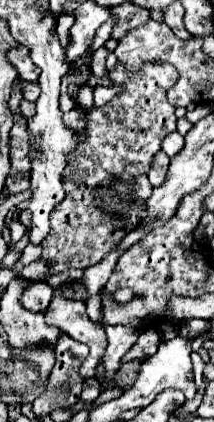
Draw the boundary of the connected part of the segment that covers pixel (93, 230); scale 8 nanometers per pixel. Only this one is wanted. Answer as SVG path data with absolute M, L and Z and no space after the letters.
M118 63L112 73L108 73L114 85L126 83L126 89L118 93L110 103L104 107L90 109L90 125L84 125L82 115L74 107L66 113L66 125L76 133L82 135L86 129L88 139L80 139L78 147L70 155L70 163L64 171L64 191L66 197L54 207L50 213L50 233L42 241L42 259L48 261L52 273L66 271L70 267L86 269L90 265L100 263L110 251L118 249L120 241L138 227L138 215L146 211L146 199L150 197L152 185L148 181L148 171L154 155L160 151L160 143L166 135L176 131L176 115L174 105L168 103L166 91L176 83L178 73L170 63L146 63L138 73L126 73L126 69Z

